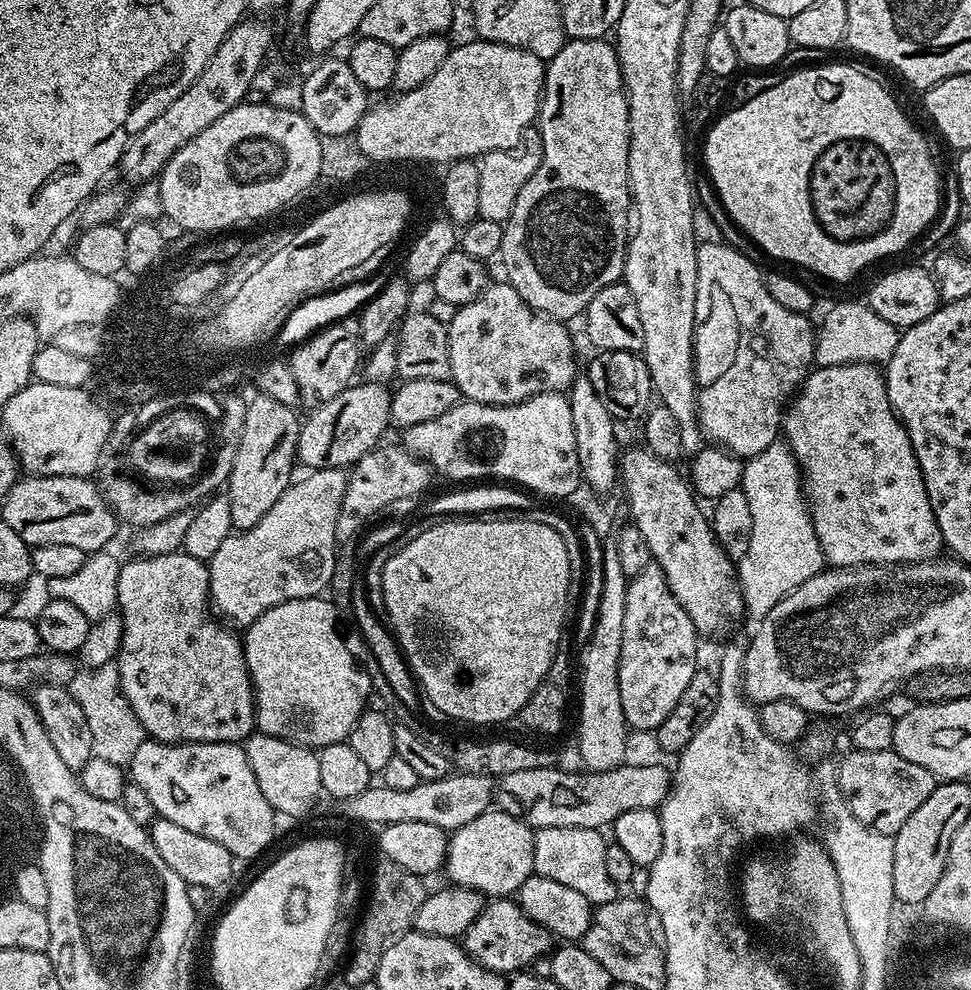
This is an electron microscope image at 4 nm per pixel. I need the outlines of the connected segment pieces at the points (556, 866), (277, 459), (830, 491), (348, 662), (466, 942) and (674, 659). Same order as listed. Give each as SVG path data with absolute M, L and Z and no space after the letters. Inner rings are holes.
M537 828L534 832L533 873L542 878L554 878L562 886L580 891L595 906L617 899L618 886L606 874L605 833L595 828Z
M256 394L253 400L247 401L247 405L246 422L242 422L238 450L234 452L234 466L226 485L232 527L236 530L262 522L266 510L270 510L270 506L274 506L274 502L282 498L282 494L292 483L292 464L297 463L296 447L302 423L297 409L282 406L282 402L263 394Z
M877 365L813 367L787 405L782 417L782 436L794 454L796 465L800 467L814 534L818 534L822 554L831 567L909 564L941 555L945 542L926 494L918 458L904 428L904 421L897 418L890 406L888 387Z
M311 596L305 600L282 602L270 610L266 610L266 614L259 616L242 636L244 657L246 658L246 666L248 667L248 677L252 680L252 694L256 701L256 728L261 732L270 734L274 738L282 738L286 742L301 744L313 750L319 750L331 744L345 743L350 734L350 730L354 726L354 722L358 722L360 715L366 711L367 704L364 703L368 700L368 692L370 696L370 693L373 691L372 679L368 677L367 671L361 665L360 668L356 665L356 660L352 657L352 652L348 649L347 642L340 637L340 628L336 625L335 606L330 601L324 599L320 596Z
M492 898L464 931L462 947L468 957L486 970L515 974L547 957L554 948L554 937L534 922L512 898ZM545 955L545 956L544 956ZM544 956L544 957L540 957Z
M655 562L648 564L638 575L631 577L626 590L626 614L622 625L622 654L618 662L618 694L622 698L622 714L629 729L655 733L670 718L670 710L678 706L678 698L690 686L690 678L698 670L696 664L696 639L698 633L690 614L682 610L678 598L666 582L666 574Z

